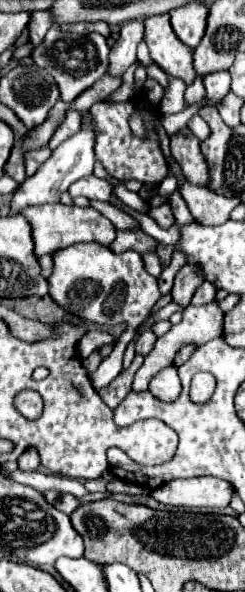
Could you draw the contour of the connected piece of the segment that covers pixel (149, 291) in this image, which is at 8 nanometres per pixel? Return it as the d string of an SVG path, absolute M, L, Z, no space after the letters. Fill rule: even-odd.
M97 242L67 246L65 250L57 250L57 254L51 254L51 258L53 258L53 274L51 278L47 278L47 282L51 288L49 294L59 306L69 310L71 314L77 314L97 324L113 326L125 322L127 325L113 352L93 372L93 388L101 390L109 386L111 380L121 372L124 352L134 338L136 329L151 314L153 306L161 298L157 278L147 274L141 254L133 250L127 250L125 254L113 254L109 246L101 246Z

